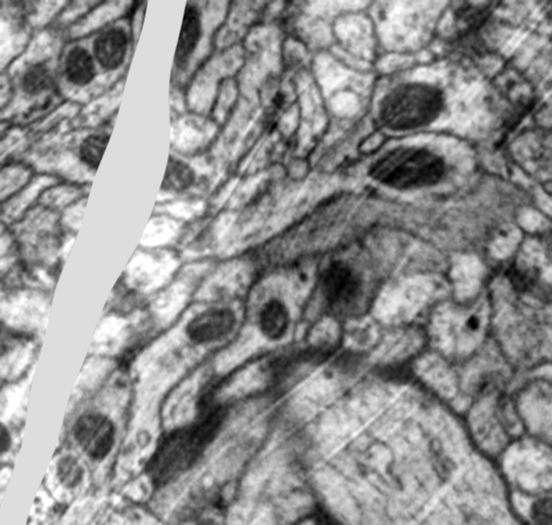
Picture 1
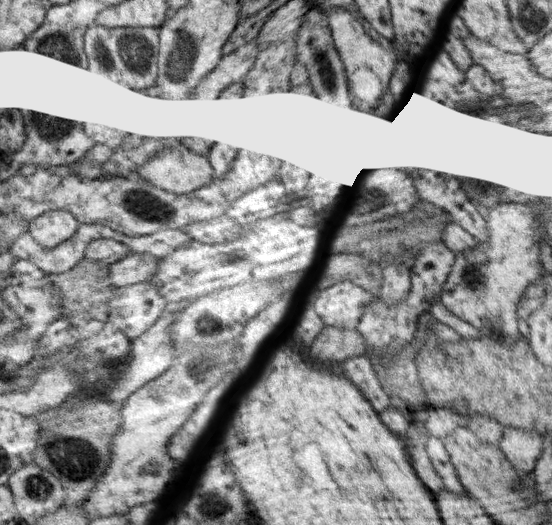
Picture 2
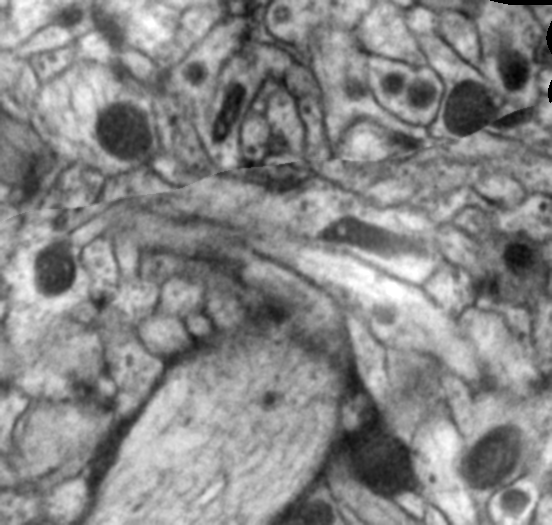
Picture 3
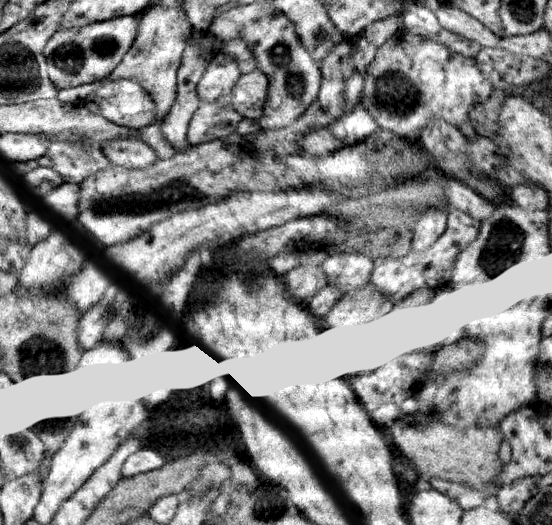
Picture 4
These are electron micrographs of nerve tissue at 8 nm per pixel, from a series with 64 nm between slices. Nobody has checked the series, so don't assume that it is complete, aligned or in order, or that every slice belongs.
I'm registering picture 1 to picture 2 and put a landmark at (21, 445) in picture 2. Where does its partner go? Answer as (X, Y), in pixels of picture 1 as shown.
(12, 416)

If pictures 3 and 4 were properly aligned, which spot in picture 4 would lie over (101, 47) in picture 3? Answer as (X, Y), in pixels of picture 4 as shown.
(413, 22)

